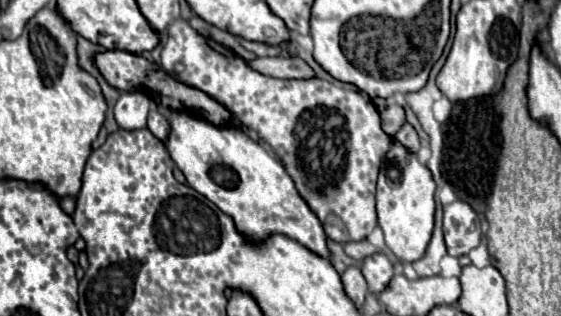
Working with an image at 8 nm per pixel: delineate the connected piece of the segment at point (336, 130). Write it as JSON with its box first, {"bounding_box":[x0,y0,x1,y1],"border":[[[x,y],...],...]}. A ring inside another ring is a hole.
{"bounding_box":[162,19,392,241],"border":[[[178,19],[166,29],[166,43],[162,49],[162,69],[178,71],[178,77],[200,91],[206,91],[218,103],[222,103],[232,115],[234,121],[240,123],[246,131],[256,135],[262,143],[270,145],[286,163],[288,175],[294,179],[298,193],[306,199],[310,209],[322,221],[326,235],[332,241],[362,241],[376,227],[376,177],[380,169],[380,161],[392,145],[392,137],[388,137],[380,127],[380,115],[374,103],[352,89],[342,89],[330,81],[314,79],[274,79],[266,77],[246,65],[242,57],[222,47],[220,43],[202,37],[196,33],[188,21]]]}

